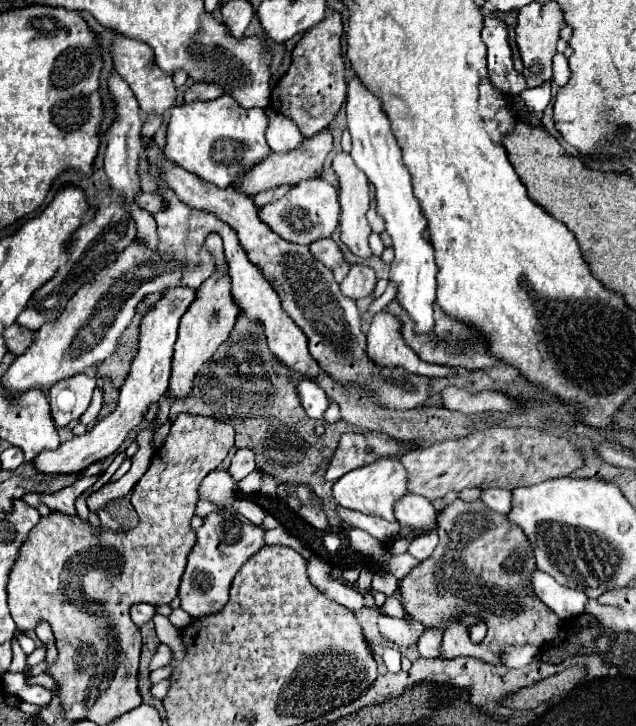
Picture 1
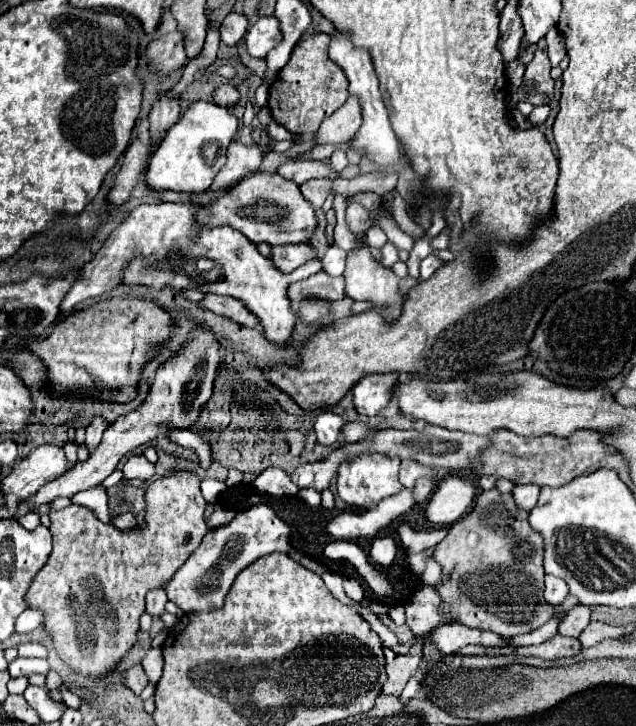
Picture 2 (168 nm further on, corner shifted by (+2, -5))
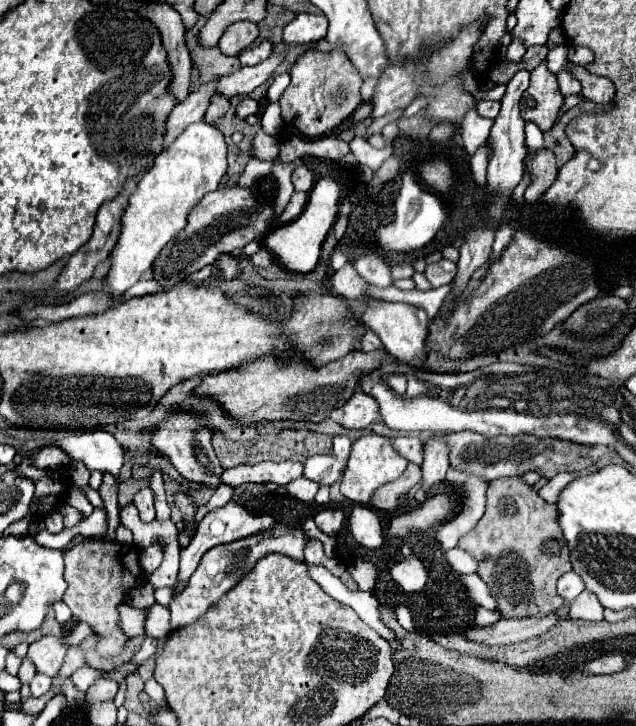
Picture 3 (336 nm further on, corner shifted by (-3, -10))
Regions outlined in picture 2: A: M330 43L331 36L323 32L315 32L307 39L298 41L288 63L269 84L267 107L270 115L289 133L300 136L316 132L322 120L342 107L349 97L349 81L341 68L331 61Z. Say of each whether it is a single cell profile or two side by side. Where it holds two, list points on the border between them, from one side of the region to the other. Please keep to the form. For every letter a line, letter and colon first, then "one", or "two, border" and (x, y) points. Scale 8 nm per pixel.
A: one

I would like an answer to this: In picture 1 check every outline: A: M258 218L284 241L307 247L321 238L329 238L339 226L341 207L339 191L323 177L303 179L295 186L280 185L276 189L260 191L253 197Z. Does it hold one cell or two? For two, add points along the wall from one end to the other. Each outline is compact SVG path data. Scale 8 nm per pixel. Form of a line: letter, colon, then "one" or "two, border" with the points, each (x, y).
A: two, border (290, 187), (278, 199), (258, 208)

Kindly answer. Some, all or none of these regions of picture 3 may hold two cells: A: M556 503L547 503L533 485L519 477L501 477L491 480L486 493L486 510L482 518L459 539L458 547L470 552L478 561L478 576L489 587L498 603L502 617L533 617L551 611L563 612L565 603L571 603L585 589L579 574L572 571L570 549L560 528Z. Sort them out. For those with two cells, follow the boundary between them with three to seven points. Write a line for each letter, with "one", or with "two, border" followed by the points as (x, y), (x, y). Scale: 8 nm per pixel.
A: two, border (571, 571), (567, 571), (555, 584), (557, 593), (566, 602)

